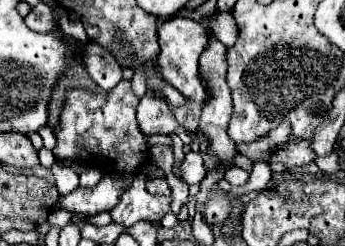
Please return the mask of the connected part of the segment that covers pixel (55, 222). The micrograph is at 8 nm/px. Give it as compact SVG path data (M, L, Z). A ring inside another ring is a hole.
M66 210L52 211L48 217L51 227L64 227L71 220L72 214Z

